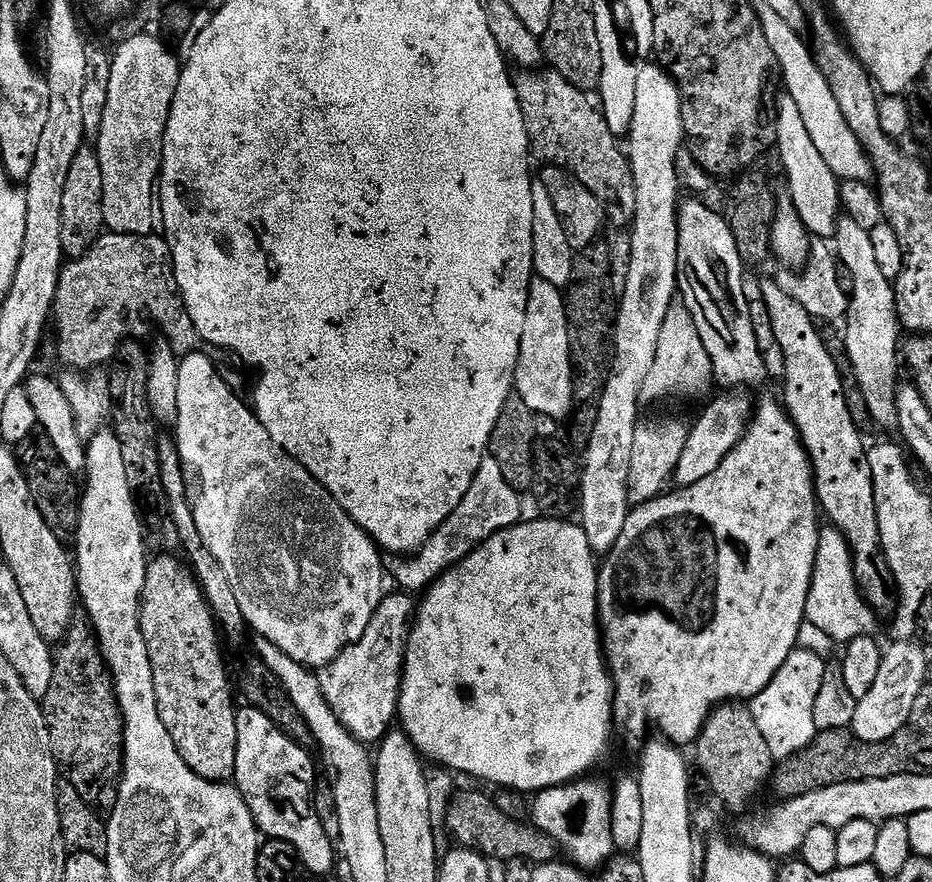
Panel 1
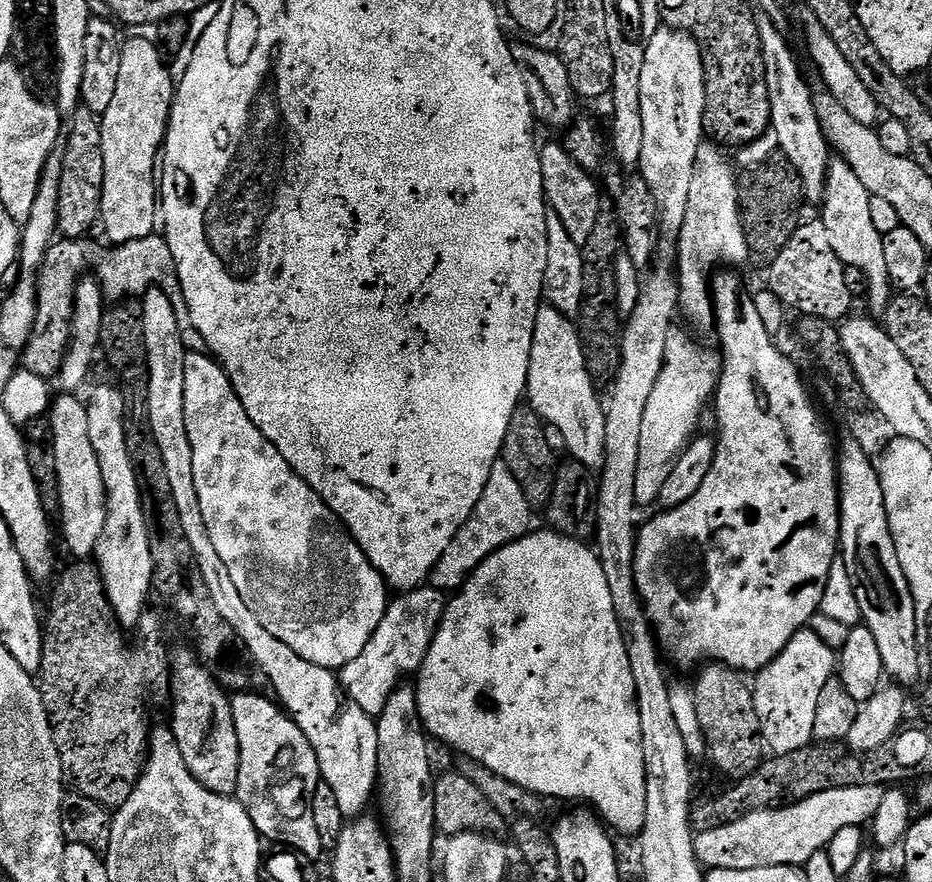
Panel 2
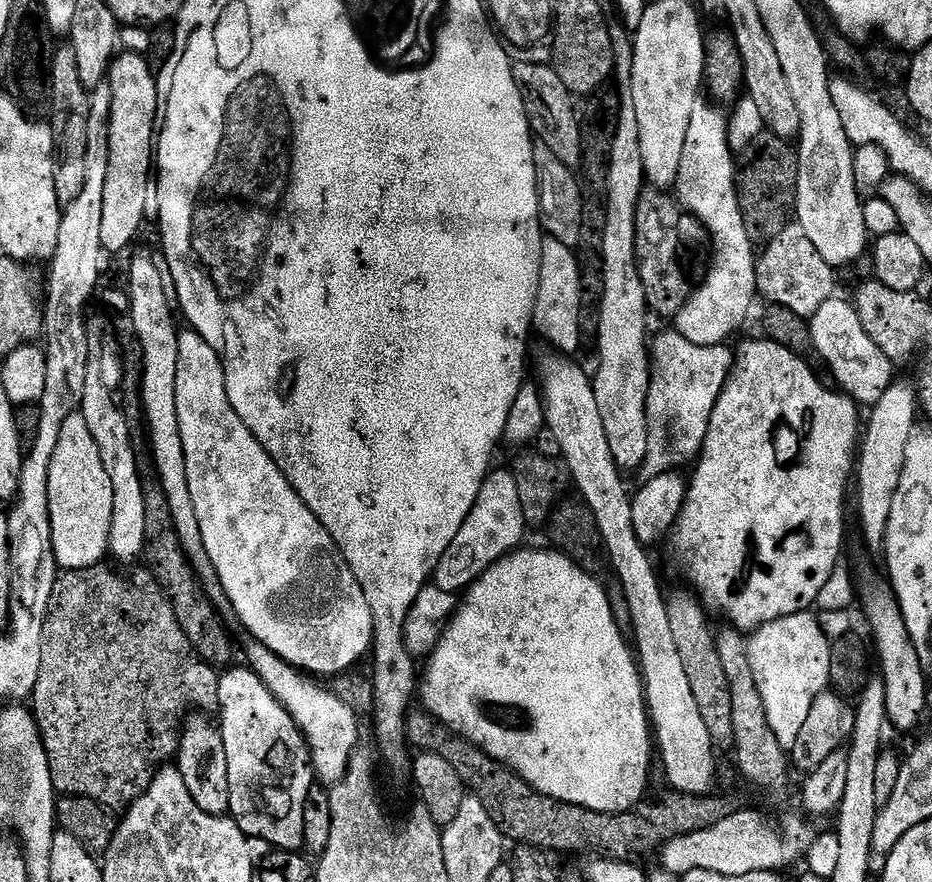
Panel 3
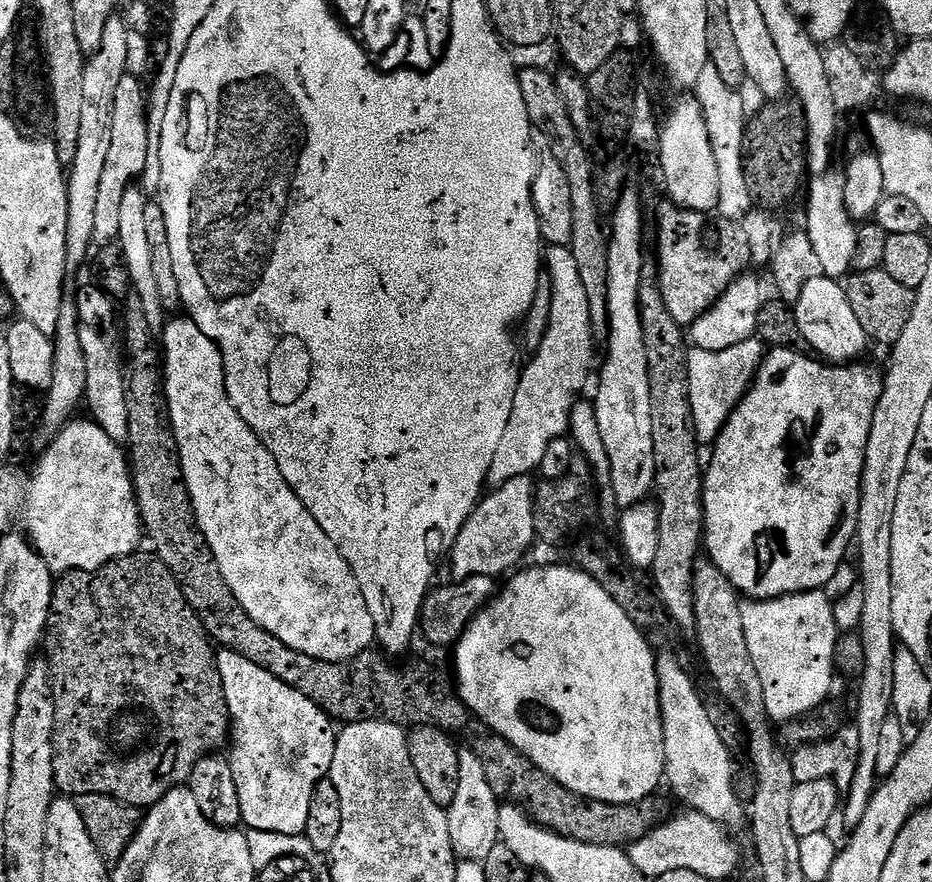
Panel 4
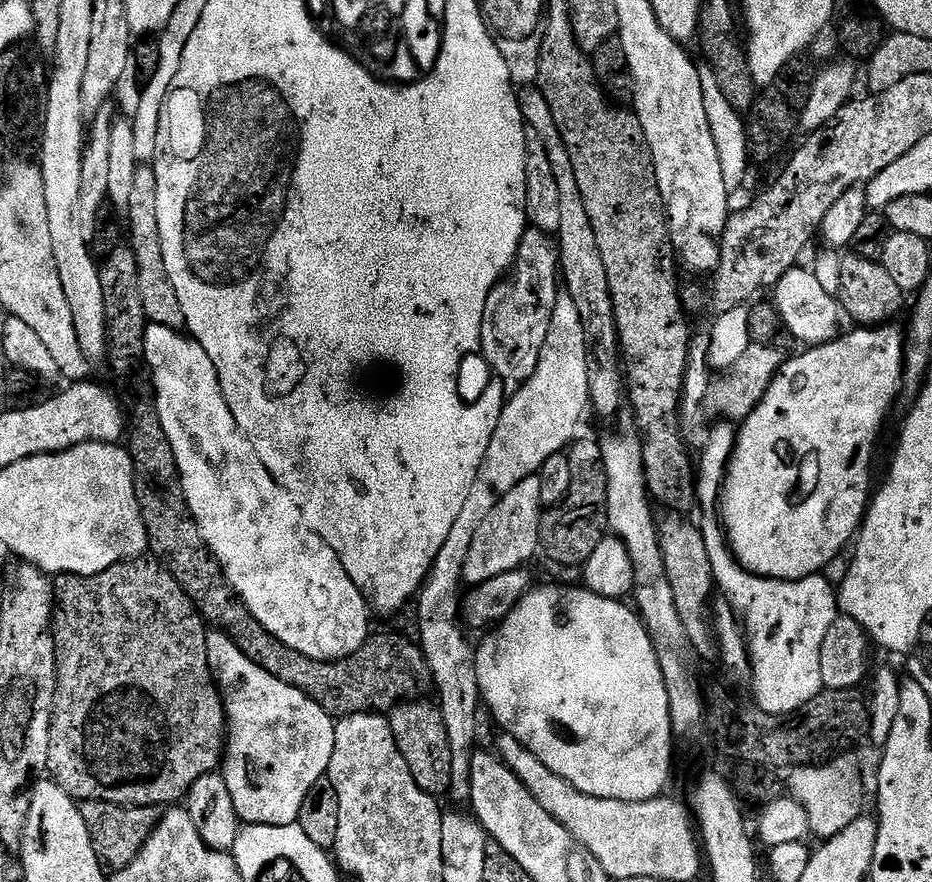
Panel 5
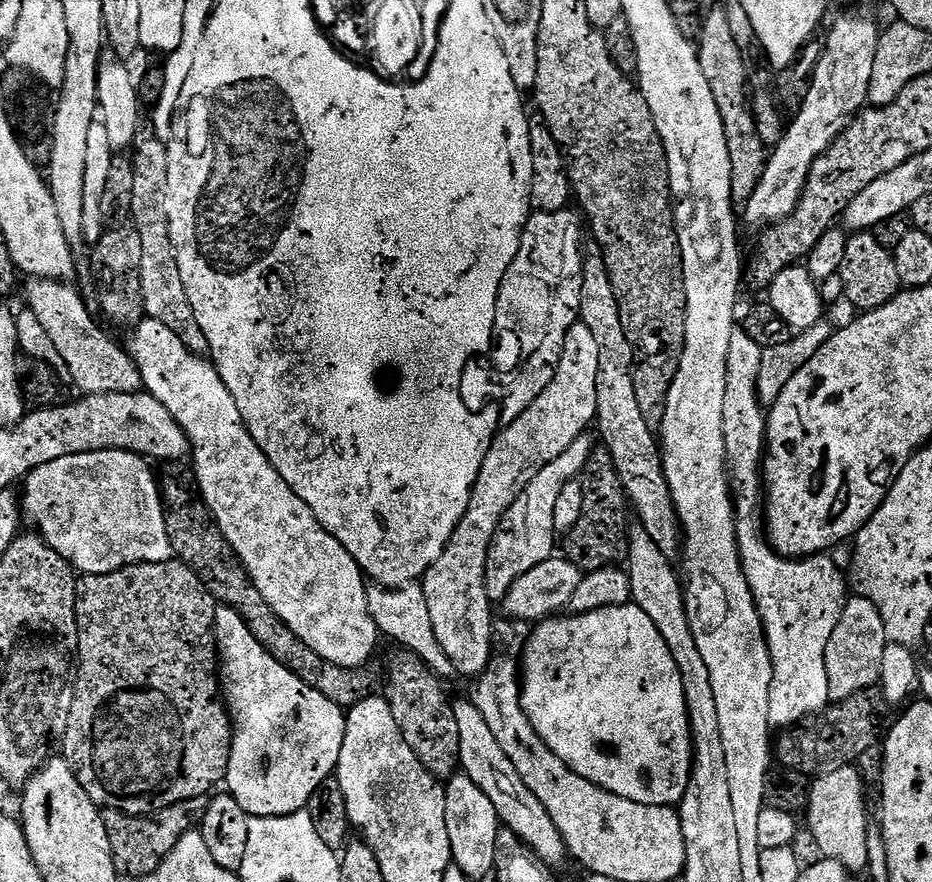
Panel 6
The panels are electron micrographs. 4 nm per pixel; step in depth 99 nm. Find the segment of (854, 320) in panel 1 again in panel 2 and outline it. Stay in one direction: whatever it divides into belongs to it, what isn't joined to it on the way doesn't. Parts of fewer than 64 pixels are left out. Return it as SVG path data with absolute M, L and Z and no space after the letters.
M843 162L829 163L826 168L826 179L822 184L822 201L824 200L824 220L822 227L837 260L849 268L861 268L868 279L868 292L874 299L883 301L889 295L888 275L882 262L882 234L870 220L870 193L858 182L852 169Z

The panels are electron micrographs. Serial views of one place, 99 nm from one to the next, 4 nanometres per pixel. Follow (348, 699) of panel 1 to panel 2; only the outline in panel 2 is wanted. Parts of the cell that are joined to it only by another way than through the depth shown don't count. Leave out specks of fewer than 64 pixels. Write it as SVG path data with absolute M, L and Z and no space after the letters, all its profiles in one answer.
M421 586L397 596L400 597L397 600L395 597L389 603L388 609L384 611L382 622L378 622L378 630L374 630L370 642L366 642L366 650L362 650L362 654L358 654L358 658L354 658L354 662L350 662L345 668L339 669L338 672L338 684L346 693L347 699L351 700L353 704L356 704L361 711L371 718L379 718L382 710L386 710L386 702L397 683L395 680L403 672L415 673L419 669L421 662L424 660L424 655L428 652L436 627L444 616L446 596L438 588Z

